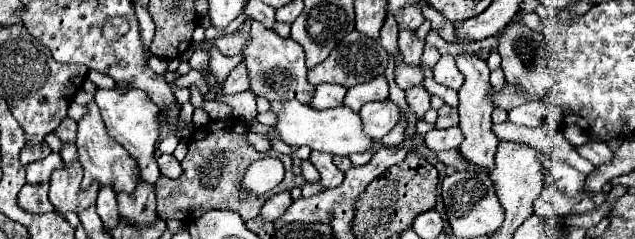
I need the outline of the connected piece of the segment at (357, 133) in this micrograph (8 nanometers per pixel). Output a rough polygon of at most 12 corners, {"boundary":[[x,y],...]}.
{"boundary":[[272,102],[274,130],[292,148],[348,156],[372,140],[346,106]]}

